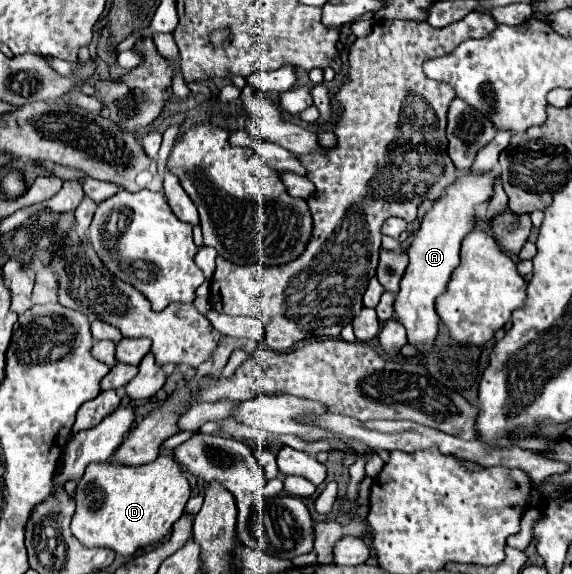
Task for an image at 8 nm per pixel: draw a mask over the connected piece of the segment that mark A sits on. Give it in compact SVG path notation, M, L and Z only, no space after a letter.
M489 170L489 172L467 172L467 174L457 176L457 180L443 190L443 194L433 202L431 210L423 216L421 226L419 226L419 230L417 230L417 234L415 234L415 238L413 238L409 250L407 250L409 266L407 266L407 270L403 274L401 290L399 290L397 300L395 300L395 318L399 318L401 324L405 326L409 344L415 344L423 354L433 348L433 342L435 342L435 336L437 336L437 330L439 330L439 316L435 312L435 298L445 292L447 282L451 278L451 272L459 264L459 246L461 246L461 240L465 238L467 232L473 230L473 226L477 222L475 208L479 204L491 200L493 186L495 186L495 180L497 178L499 178L499 172L497 170Z

